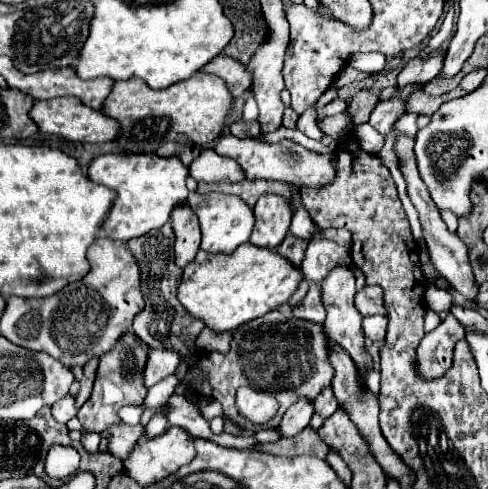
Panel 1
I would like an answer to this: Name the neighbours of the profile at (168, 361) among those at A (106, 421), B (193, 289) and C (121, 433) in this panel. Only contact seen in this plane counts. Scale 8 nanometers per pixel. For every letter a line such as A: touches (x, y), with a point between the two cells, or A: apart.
A: touches (144, 369)
B: apart
C: apart

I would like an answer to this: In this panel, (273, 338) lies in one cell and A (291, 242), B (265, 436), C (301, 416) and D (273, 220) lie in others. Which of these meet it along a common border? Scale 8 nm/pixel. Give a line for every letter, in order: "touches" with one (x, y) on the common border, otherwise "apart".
A: apart
B: touches (265, 428)
C: touches (290, 406)
D: apart

